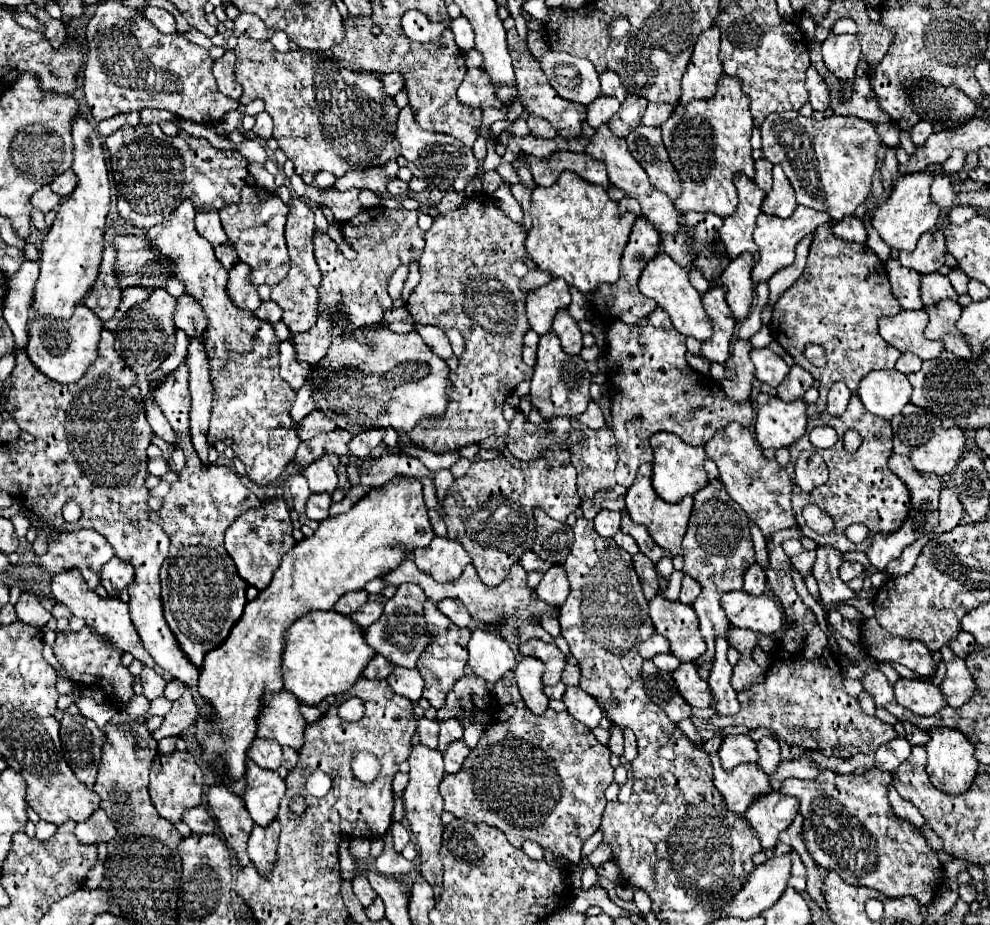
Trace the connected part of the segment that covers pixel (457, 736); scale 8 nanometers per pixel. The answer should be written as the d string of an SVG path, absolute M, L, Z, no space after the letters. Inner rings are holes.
M445 720L441 722L441 730L439 730L439 752L443 754L447 750L447 746L455 740L461 740L463 736L463 728L461 724L457 724L457 720Z

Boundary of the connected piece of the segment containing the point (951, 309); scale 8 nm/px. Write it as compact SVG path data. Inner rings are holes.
M941 300L933 306L925 306L925 312L929 314L929 324L925 328L925 336L929 340L941 340L945 344L947 352L953 352L959 358L973 360L973 352L967 344L967 340L957 332L955 322L961 316L961 306L955 300Z

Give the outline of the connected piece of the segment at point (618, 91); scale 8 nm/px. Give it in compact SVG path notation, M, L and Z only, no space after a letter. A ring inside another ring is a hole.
M603 70L601 72L601 92L607 96L615 96L619 102L625 100L627 90L621 84L621 78L617 76L615 70Z

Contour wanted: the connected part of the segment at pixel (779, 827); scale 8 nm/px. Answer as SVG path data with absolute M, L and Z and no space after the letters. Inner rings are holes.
M773 790L769 792L769 796L765 796L765 800L757 800L757 804L751 804L749 812L745 812L745 818L759 834L763 850L775 850L779 834L789 828L797 812L799 812L797 800L787 798Z

